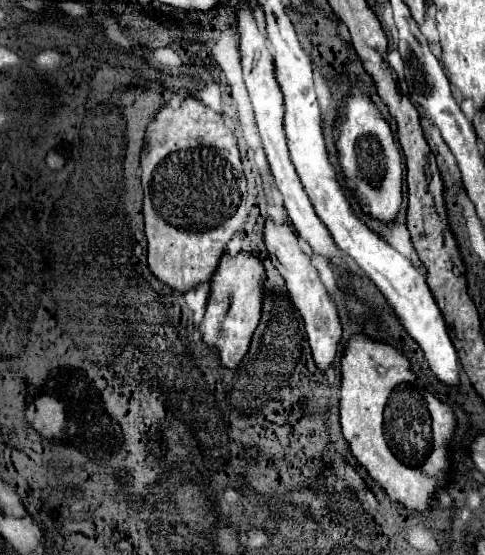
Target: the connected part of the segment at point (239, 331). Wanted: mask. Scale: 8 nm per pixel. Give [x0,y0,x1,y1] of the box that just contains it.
[199,252,265,368]

